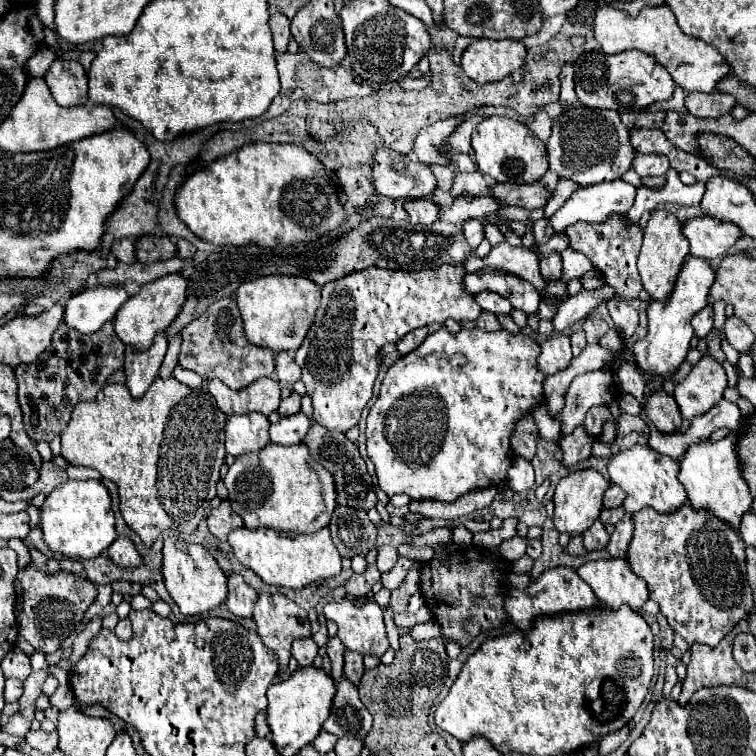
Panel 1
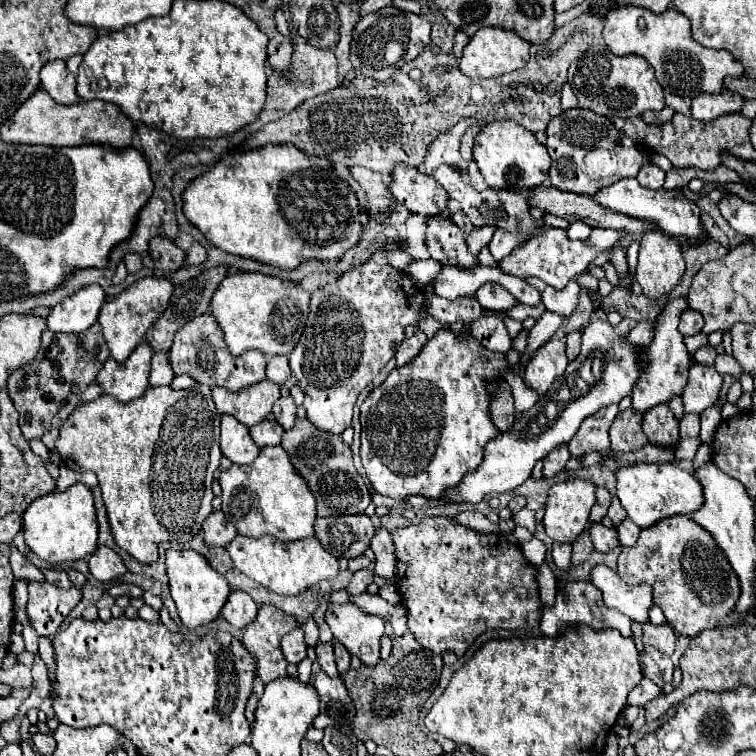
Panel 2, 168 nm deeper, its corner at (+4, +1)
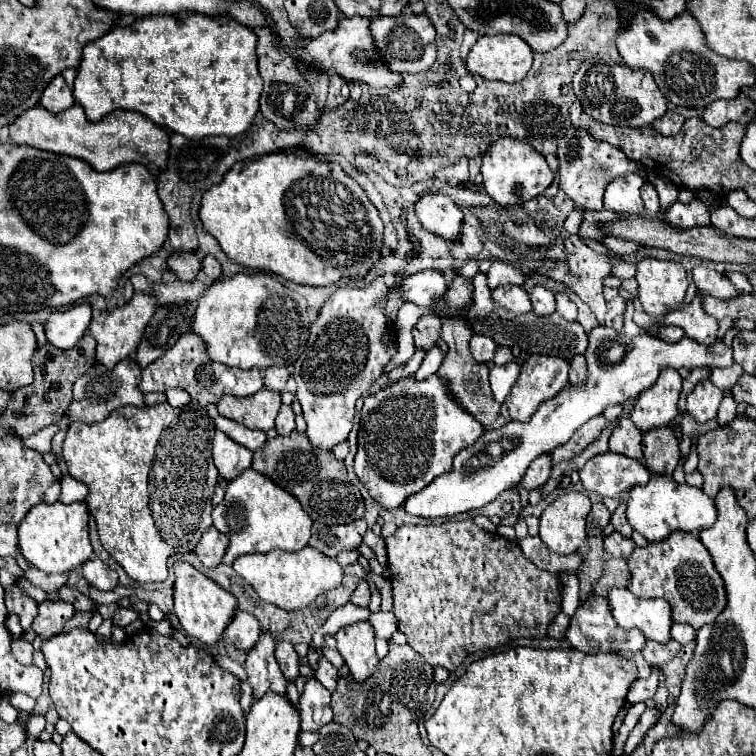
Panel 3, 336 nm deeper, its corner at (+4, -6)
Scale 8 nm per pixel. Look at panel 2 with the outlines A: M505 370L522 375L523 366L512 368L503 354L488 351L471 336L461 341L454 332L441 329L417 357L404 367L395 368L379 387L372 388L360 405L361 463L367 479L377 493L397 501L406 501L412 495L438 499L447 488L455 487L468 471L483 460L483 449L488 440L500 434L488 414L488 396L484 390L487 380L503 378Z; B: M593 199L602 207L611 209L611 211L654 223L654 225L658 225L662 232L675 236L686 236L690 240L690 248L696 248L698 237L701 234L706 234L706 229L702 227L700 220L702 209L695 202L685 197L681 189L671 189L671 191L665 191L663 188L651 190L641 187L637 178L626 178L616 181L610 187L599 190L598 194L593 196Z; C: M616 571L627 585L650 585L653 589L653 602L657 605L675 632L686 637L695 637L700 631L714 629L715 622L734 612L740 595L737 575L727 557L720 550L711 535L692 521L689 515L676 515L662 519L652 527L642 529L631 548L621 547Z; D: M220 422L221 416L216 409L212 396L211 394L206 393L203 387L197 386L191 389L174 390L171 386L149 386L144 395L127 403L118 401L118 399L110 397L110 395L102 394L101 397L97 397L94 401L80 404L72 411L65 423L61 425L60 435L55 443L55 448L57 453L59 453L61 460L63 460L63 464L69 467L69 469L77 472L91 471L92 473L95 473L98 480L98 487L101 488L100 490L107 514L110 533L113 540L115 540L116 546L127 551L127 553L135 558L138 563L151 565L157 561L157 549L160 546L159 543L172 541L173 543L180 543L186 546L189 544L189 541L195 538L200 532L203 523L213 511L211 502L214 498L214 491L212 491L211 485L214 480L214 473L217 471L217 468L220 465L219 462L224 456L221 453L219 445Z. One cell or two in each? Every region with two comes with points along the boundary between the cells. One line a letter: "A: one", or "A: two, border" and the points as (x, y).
A: one
B: one
C: one
D: one

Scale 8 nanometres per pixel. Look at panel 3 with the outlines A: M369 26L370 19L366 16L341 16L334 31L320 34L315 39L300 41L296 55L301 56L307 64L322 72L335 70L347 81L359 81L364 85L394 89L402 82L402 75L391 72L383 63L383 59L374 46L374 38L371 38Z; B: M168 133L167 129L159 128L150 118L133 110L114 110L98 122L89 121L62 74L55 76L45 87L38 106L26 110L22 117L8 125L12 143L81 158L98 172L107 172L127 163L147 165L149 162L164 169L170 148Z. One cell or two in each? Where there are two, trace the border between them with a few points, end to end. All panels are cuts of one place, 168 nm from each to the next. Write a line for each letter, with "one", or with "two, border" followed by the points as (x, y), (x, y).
A: one
B: two, border (75, 103), (57, 112), (38, 105)

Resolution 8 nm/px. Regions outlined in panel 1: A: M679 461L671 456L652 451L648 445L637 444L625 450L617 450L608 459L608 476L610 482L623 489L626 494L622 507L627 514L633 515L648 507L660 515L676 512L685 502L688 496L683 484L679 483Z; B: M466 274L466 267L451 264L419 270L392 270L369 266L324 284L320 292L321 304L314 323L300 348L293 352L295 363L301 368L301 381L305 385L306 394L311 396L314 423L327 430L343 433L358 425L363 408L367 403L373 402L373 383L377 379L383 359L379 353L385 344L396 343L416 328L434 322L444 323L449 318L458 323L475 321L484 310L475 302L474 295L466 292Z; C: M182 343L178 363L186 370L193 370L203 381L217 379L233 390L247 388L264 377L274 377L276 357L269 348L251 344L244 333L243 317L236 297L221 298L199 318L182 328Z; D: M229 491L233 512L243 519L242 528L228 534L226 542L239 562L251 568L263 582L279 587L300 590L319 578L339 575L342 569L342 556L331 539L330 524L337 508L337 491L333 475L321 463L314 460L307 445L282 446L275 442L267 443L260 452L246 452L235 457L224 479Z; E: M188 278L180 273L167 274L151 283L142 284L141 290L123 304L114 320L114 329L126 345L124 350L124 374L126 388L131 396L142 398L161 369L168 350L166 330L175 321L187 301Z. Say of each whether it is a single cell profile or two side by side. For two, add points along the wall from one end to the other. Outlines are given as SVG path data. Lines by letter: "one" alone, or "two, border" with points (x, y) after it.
A: one
B: one
C: one
D: two, border (244, 525), (252, 528), (274, 527), (280, 531), (298, 533), (313, 533), (327, 527)
E: two, border (165, 331), (160, 331), (146, 349), (136, 349), (131, 345), (126, 345)

